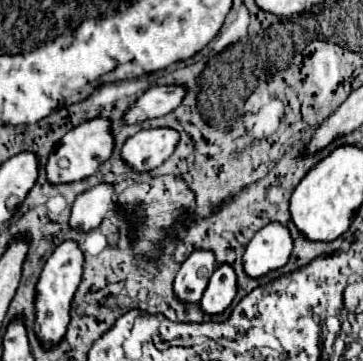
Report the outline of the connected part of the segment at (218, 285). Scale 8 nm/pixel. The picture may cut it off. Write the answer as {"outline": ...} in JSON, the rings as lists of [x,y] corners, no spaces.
{"outline":[[[225,262],[213,272],[201,298],[201,308],[207,314],[221,314],[233,302],[235,292],[237,292],[237,276],[235,270],[231,270],[231,266],[227,266]]]}

